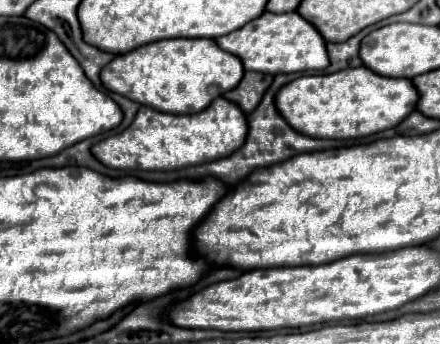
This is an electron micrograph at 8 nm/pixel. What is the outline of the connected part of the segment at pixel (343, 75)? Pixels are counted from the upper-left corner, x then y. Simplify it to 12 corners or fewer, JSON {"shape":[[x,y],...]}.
{"shape":[[301,76],[277,110],[313,138],[361,138],[417,110],[407,78]]}

